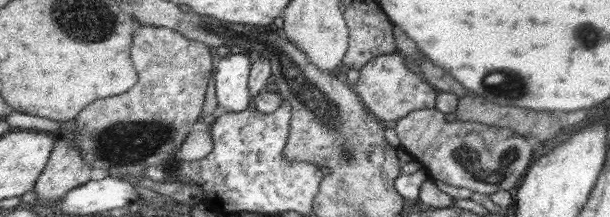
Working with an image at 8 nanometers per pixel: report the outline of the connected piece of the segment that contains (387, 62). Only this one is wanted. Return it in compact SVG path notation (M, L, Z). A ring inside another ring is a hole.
M396 51L390 55L374 57L359 71L360 78L354 84L355 89L361 95L365 105L369 107L370 112L382 121L396 121L406 117L412 111L431 109L436 106L438 91L412 72L404 62L404 56Z

